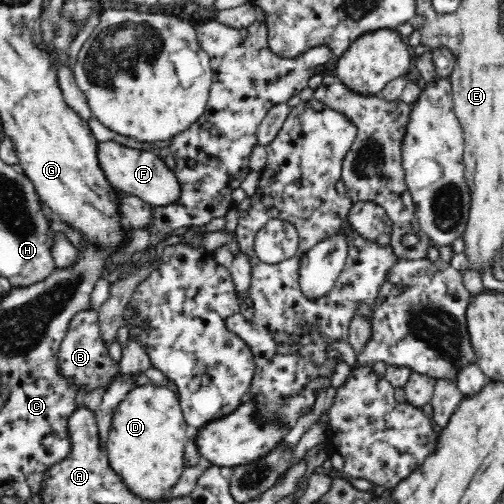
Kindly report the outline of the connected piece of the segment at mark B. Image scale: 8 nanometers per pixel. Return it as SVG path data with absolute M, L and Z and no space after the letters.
M90 308L78 312L60 341L57 352L57 374L69 380L76 390L82 388L86 394L108 388L114 382L114 378L118 378L121 373L120 365L110 356L109 345L102 337L97 310Z

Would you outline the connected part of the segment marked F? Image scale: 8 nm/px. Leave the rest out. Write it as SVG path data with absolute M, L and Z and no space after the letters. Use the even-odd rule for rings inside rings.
M111 141L99 144L98 158L104 174L118 190L137 196L154 206L170 206L174 202L180 202L180 179L156 154Z

